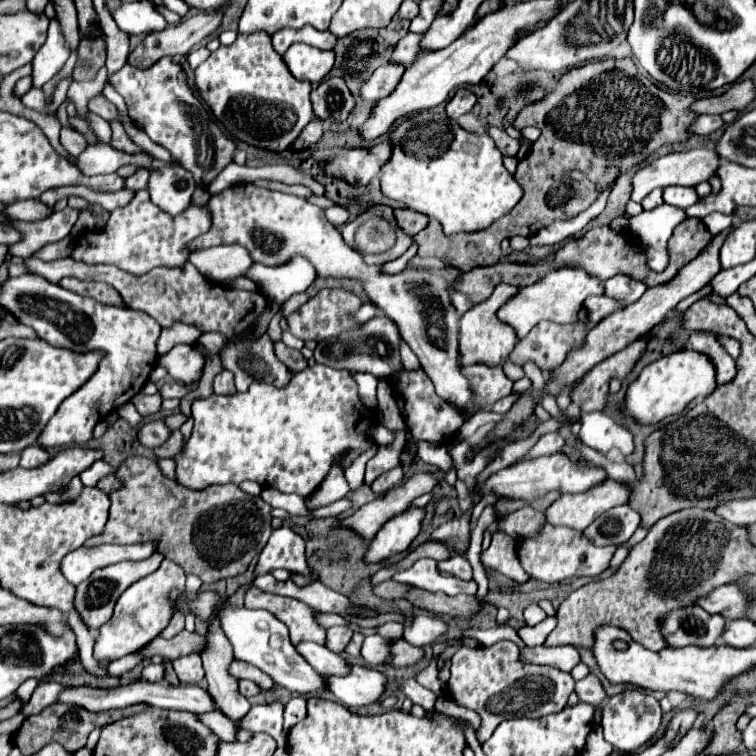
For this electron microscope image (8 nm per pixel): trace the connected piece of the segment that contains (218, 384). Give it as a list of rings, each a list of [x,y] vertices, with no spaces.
[[[224,369],[215,377],[215,383],[213,383],[213,389],[217,395],[231,395],[235,393],[235,381],[233,381],[233,373],[229,373]]]

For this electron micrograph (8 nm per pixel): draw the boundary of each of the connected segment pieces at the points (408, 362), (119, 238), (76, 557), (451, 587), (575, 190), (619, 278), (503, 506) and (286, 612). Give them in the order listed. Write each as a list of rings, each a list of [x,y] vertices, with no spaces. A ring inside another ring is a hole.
[[[401,341],[399,353],[405,369],[417,370],[421,368],[418,359],[404,341]]]
[[[137,191],[135,197],[121,209],[111,211],[109,223],[101,229],[83,231],[75,239],[75,251],[71,257],[75,261],[87,263],[87,265],[115,265],[131,275],[143,275],[151,271],[153,267],[177,267],[187,263],[189,251],[187,243],[199,237],[201,233],[207,233],[211,227],[211,217],[207,207],[191,205],[177,217],[171,217],[169,213],[161,211],[157,205],[151,203],[147,191]]]
[[[149,541],[149,545],[99,545],[99,547],[81,547],[73,553],[67,553],[61,561],[61,573],[63,577],[73,583],[79,585],[83,583],[95,569],[105,567],[105,565],[113,565],[119,561],[139,561],[139,559],[147,559],[157,547],[153,545],[153,541]]]
[[[419,559],[411,569],[397,573],[395,577],[391,577],[397,583],[403,585],[411,585],[411,587],[419,587],[419,589],[429,589],[429,591],[441,591],[445,595],[473,595],[477,591],[477,583],[475,581],[463,581],[463,579],[455,579],[449,575],[441,575],[435,567],[433,559]]]
[[[629,57],[601,59],[571,69],[545,101],[523,107],[513,121],[512,126],[518,130],[533,126],[541,131],[541,137],[533,143],[533,153],[529,151],[529,155],[519,161],[513,175],[525,191],[521,201],[505,217],[489,225],[489,229],[477,233],[447,237],[441,223],[431,219],[429,225],[415,235],[419,245],[417,255],[439,257],[459,271],[469,271],[477,265],[495,265],[503,239],[513,235],[531,237],[557,219],[573,219],[585,211],[619,173],[641,163],[661,145],[687,141],[687,127],[697,117],[689,111],[693,101],[695,97],[691,93],[659,89]],[[567,169],[579,169],[587,175],[585,181],[565,183],[561,171]]]
[[[615,275],[605,281],[605,295],[619,301],[621,307],[635,303],[647,287],[641,281],[635,281],[627,275]]]
[[[505,497],[499,499],[499,501],[495,503],[495,507],[497,507],[497,511],[499,511],[499,517],[503,517],[505,513],[513,513],[513,511],[517,511],[521,509],[523,505],[525,505],[523,501],[505,501]]]
[[[251,585],[245,593],[245,607],[271,611],[279,621],[287,625],[289,637],[295,645],[299,641],[313,641],[319,645],[325,643],[325,629],[317,625],[315,611],[293,597],[265,593],[255,585]]]

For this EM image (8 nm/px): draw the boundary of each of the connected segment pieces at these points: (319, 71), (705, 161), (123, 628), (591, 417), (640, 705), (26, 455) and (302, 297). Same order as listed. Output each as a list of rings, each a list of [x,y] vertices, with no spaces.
[[[297,43],[283,53],[283,61],[295,79],[301,81],[307,79],[313,83],[313,81],[321,81],[331,71],[335,63],[335,55],[333,51],[321,51],[305,43]]]
[[[689,149],[689,151],[673,151],[669,155],[657,157],[651,163],[645,163],[637,169],[637,173],[631,179],[631,201],[641,203],[645,195],[649,195],[653,189],[665,189],[669,185],[697,185],[701,181],[709,181],[715,175],[717,169],[717,153],[713,149]]]
[[[163,561],[155,573],[127,587],[125,593],[115,603],[113,617],[99,629],[99,635],[95,639],[95,651],[93,651],[95,661],[109,665],[115,659],[121,659],[129,653],[137,653],[143,647],[147,647],[149,641],[153,641],[173,617],[173,603],[169,601],[171,589],[179,589],[179,591],[185,589],[185,571],[173,561]]]
[[[605,413],[581,415],[579,439],[587,447],[591,447],[603,455],[613,449],[617,449],[623,457],[633,453],[633,435]]]
[[[633,689],[633,691],[623,691],[615,697],[609,697],[609,701],[603,705],[603,719],[601,719],[605,739],[623,753],[635,751],[655,735],[655,731],[661,725],[661,713],[663,711],[659,707],[659,701],[645,691]]]
[[[31,445],[29,449],[21,451],[21,463],[19,465],[25,467],[25,469],[31,469],[31,467],[39,467],[39,465],[43,465],[47,461],[49,461],[47,451],[43,447],[39,447],[39,445]]]
[[[297,293],[292,295],[283,305],[281,305],[281,311],[283,311],[283,315],[289,315],[289,313],[293,313],[303,304],[309,301],[309,295],[307,293]]]

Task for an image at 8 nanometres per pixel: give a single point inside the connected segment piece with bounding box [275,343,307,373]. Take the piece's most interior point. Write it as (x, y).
(293, 359)

